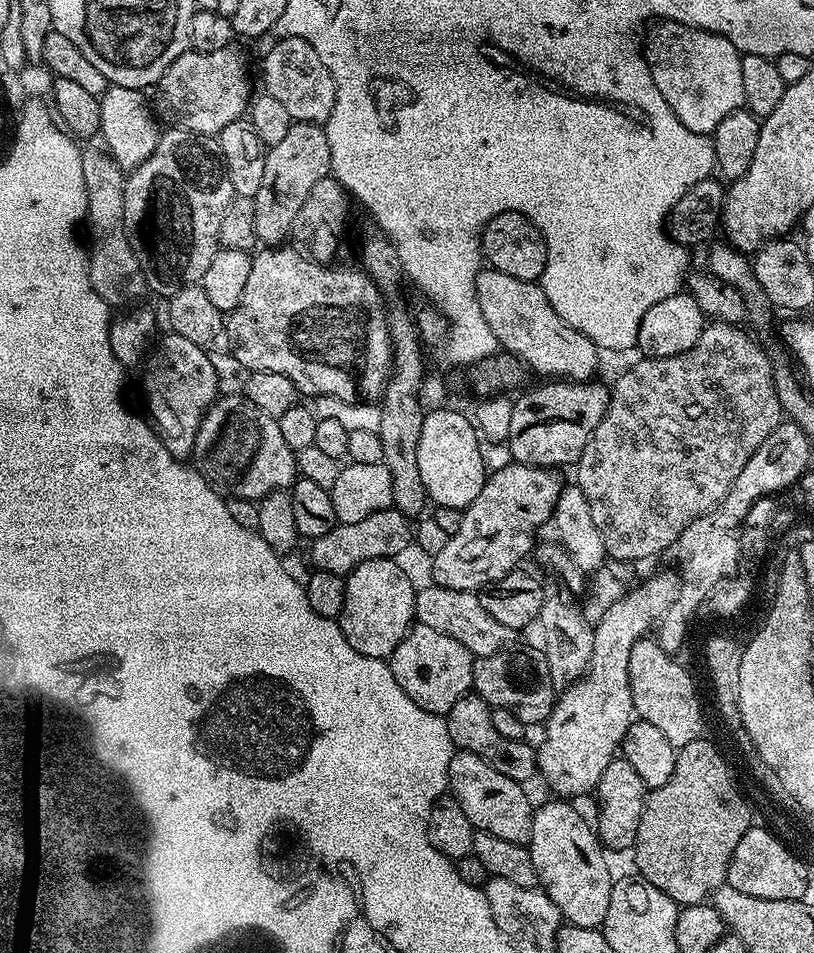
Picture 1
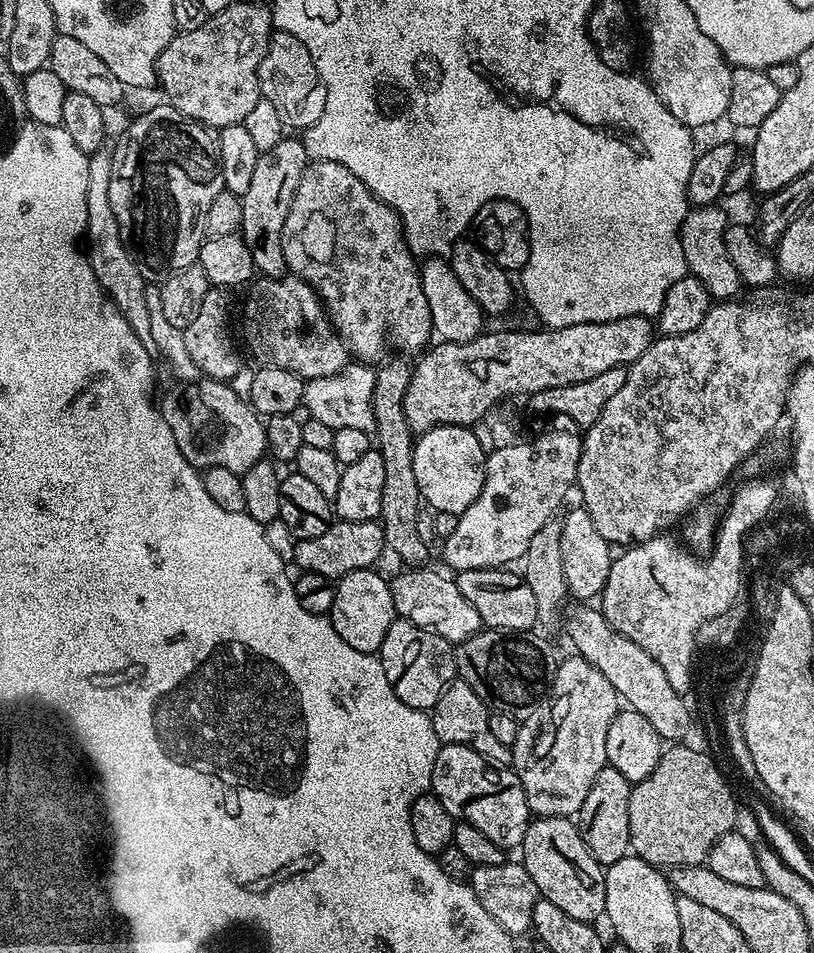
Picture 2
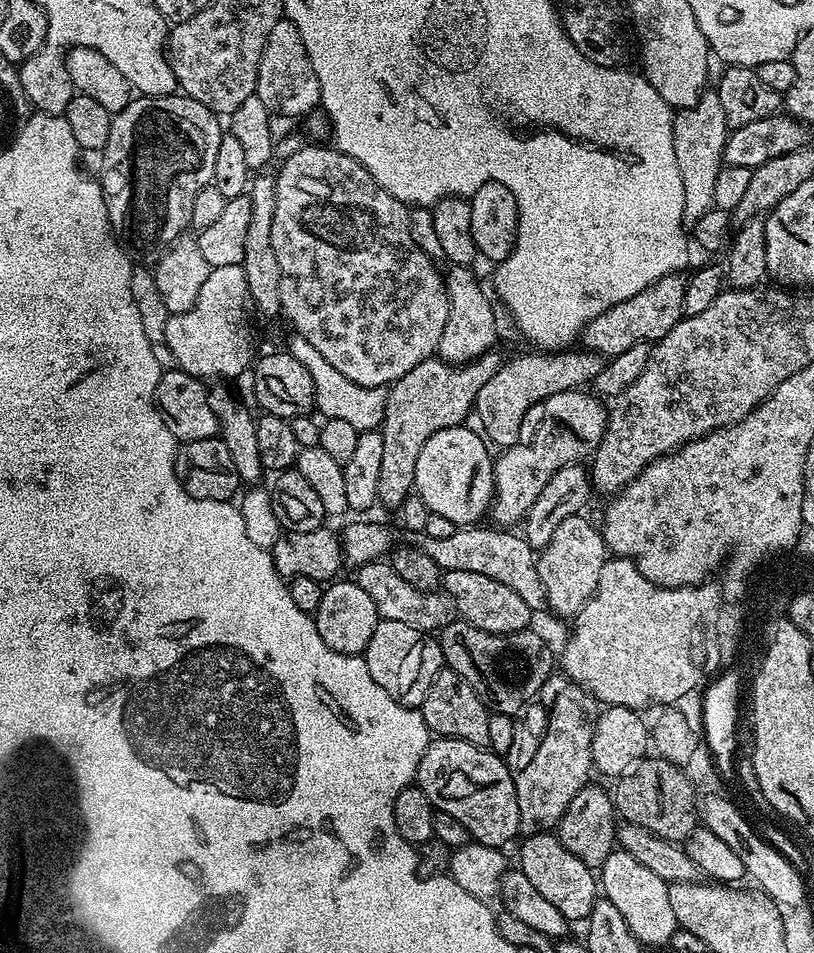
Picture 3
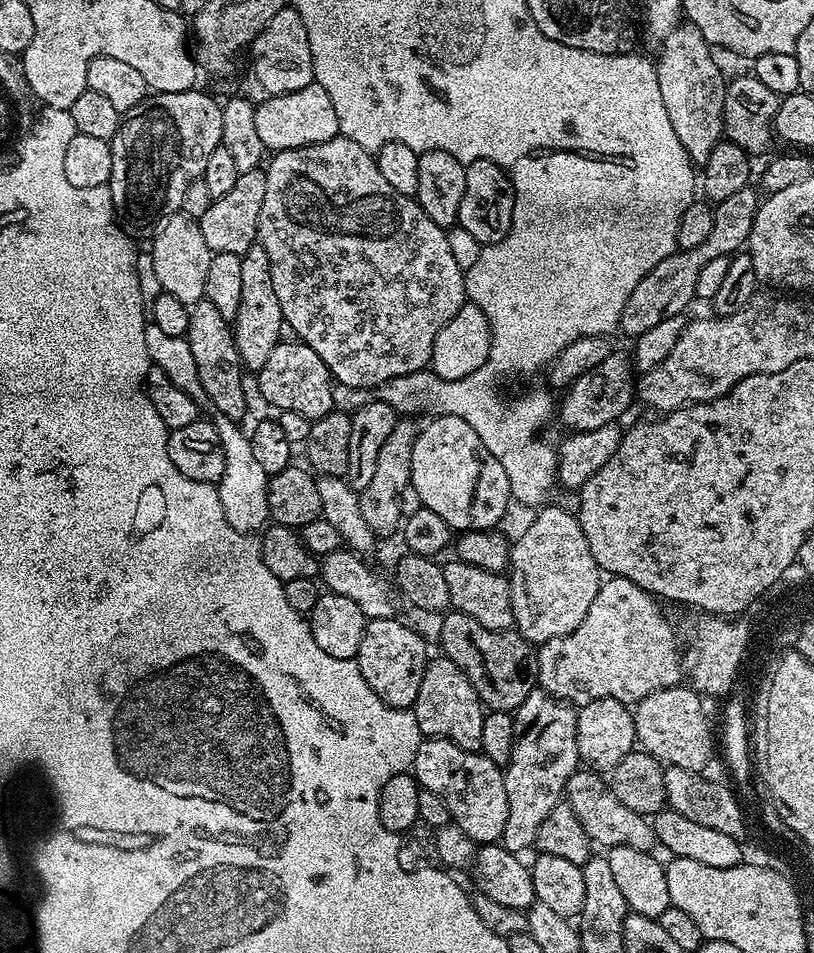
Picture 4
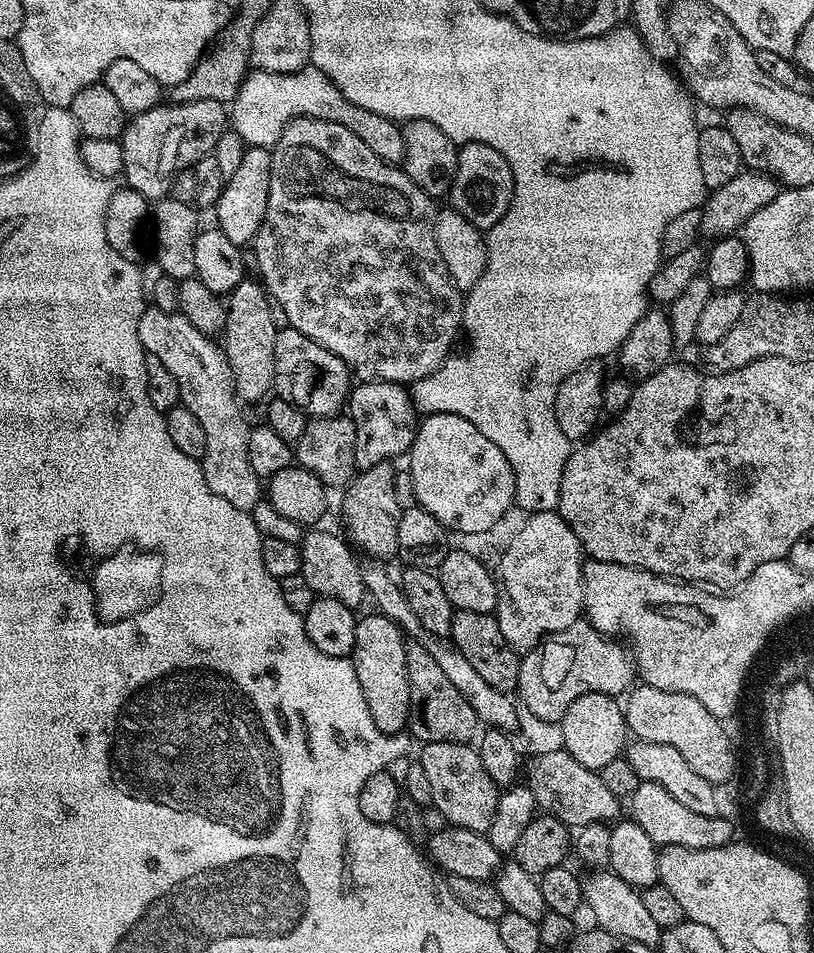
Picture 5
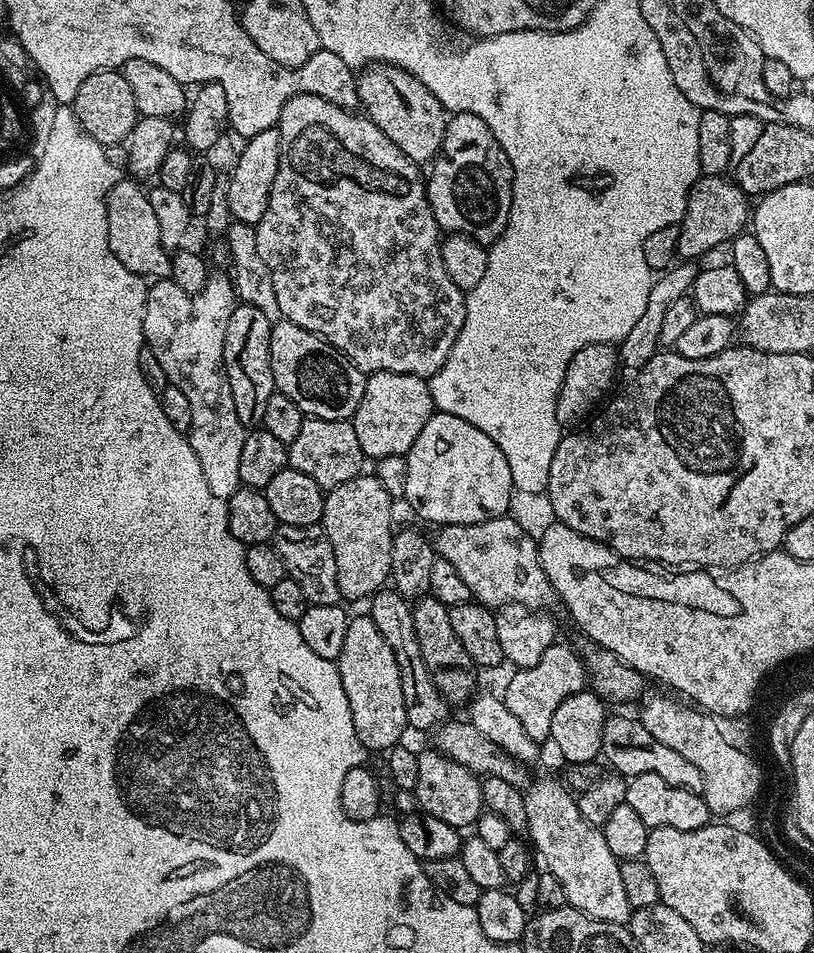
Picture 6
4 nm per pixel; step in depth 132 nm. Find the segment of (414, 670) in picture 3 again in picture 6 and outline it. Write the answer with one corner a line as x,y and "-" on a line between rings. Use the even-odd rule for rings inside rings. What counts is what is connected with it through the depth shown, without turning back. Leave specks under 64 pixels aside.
353,615
348,621
346,642
342,646
342,654
338,661
342,690
346,690
346,698
350,702
350,716
354,718
354,730
358,734
358,742
369,752
387,753
397,747
409,731
406,718
406,706
402,702
402,674
398,674
398,658
394,658
394,650
390,650
386,638
382,638
378,626
374,626
371,616

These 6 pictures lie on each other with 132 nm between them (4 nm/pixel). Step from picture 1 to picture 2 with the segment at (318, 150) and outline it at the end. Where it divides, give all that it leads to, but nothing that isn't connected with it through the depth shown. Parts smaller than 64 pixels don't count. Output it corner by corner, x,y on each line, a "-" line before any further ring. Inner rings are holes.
280,139
278,146
270,146
270,150
260,154
258,166
254,166
250,186
242,197
242,222
239,231
250,250
256,272
264,278
283,276
288,272
286,254
282,254
282,226
286,226
290,202
294,202
298,182
310,163
303,139
288,139

